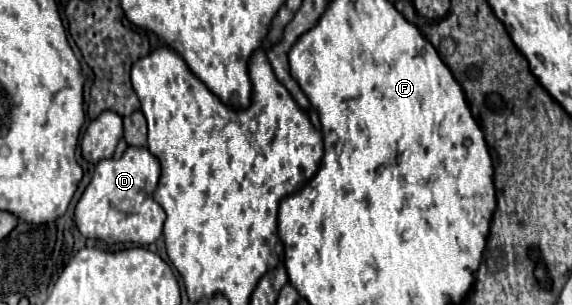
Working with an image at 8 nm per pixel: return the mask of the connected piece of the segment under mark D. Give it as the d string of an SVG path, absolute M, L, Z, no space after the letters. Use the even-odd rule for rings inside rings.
M128 147L120 159L102 159L96 165L94 177L76 205L76 225L88 239L104 239L108 243L148 245L162 235L166 221L164 209L154 201L154 191L160 179L160 161L146 147Z

